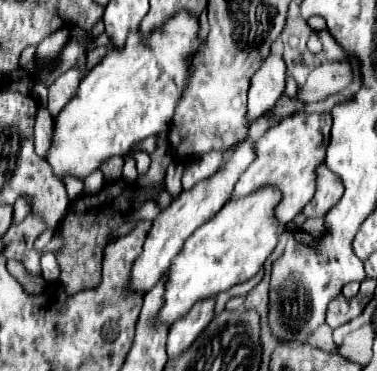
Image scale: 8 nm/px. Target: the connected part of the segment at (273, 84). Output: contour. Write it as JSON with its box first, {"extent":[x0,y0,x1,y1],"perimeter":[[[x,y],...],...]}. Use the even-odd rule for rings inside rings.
{"extent":[247,40,286,126],"perimeter":[[[281,40],[272,43],[270,55],[253,75],[247,97],[248,126],[273,107],[273,103],[284,93],[286,84],[286,65],[282,57]],[[267,71],[267,73],[263,73]]]}

